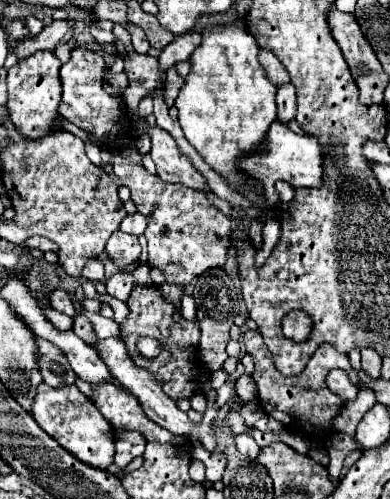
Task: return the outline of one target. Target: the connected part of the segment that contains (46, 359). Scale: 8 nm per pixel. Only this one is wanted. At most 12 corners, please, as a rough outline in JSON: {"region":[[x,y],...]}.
{"region":[[36,338],[42,380],[54,388],[74,384],[66,356]]}

